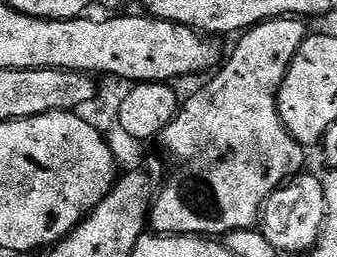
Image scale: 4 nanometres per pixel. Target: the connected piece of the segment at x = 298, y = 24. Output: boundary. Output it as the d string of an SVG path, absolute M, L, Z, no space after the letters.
M284 17L266 19L256 27L248 27L238 36L239 44L232 49L231 56L228 59L226 56L222 66L210 76L212 79L200 91L182 100L175 119L163 131L161 142L177 162L187 164L177 168L171 180L168 183L166 180L158 188L149 212L152 232L226 237L231 231L255 227L260 222L267 198L304 170L305 148L287 132L279 112L279 90L285 81L285 73L309 34L309 28L303 23L306 22L299 17Z

